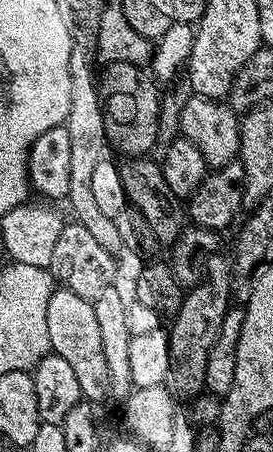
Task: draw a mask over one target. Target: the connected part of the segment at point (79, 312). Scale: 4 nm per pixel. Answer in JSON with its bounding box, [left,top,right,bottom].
[47,289,111,405]

